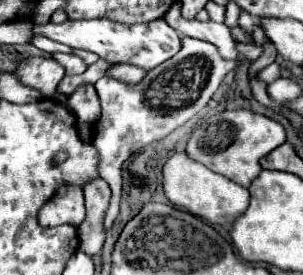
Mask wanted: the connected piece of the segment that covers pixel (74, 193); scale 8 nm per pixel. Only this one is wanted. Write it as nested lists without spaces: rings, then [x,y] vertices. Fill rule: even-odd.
[[[77,184],[59,186],[55,198],[51,198],[39,212],[41,226],[59,226],[59,224],[79,226],[83,218],[85,218],[83,190]]]

